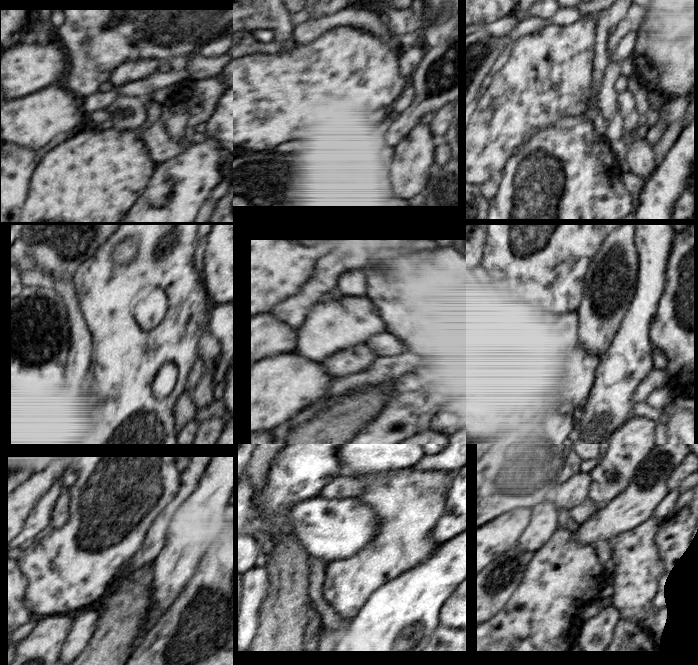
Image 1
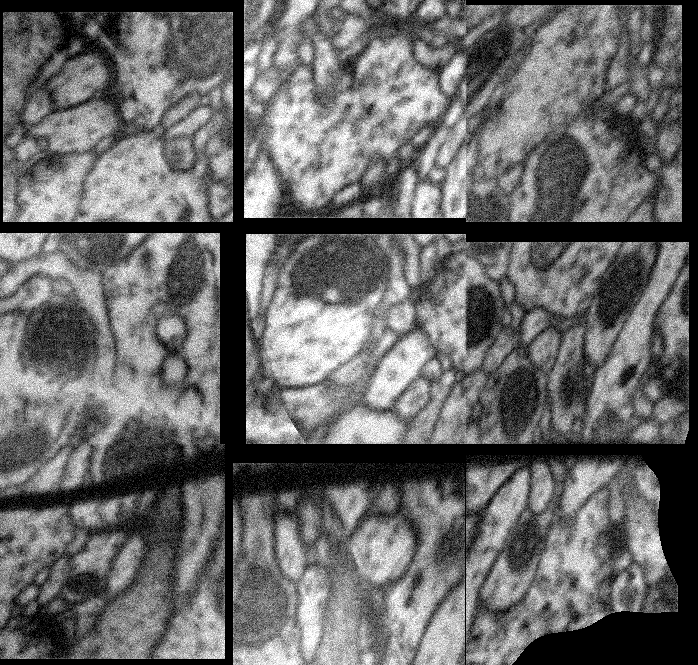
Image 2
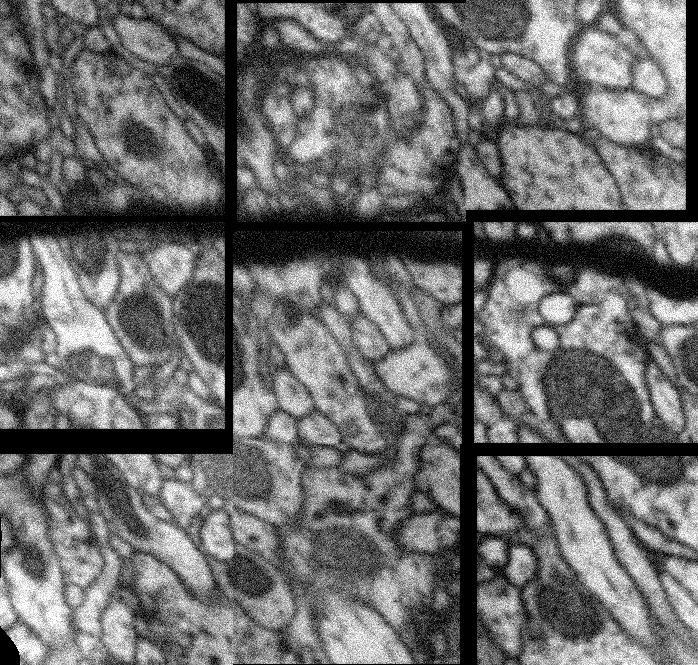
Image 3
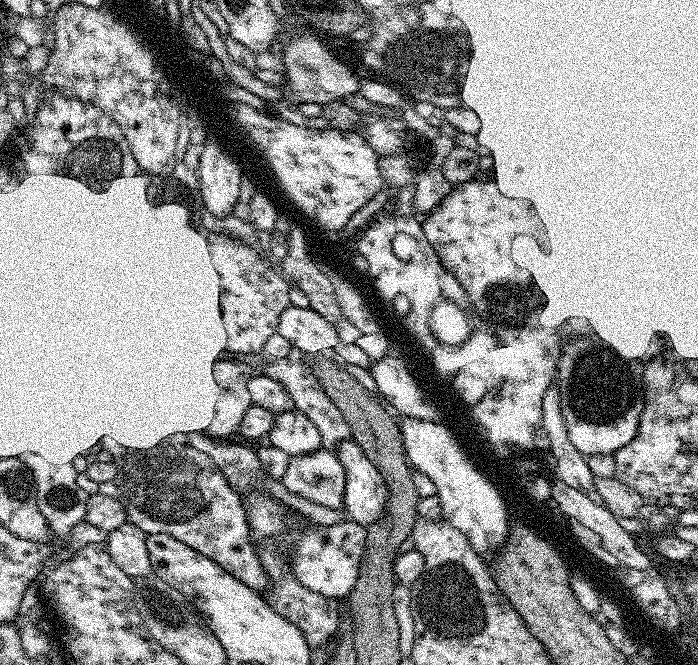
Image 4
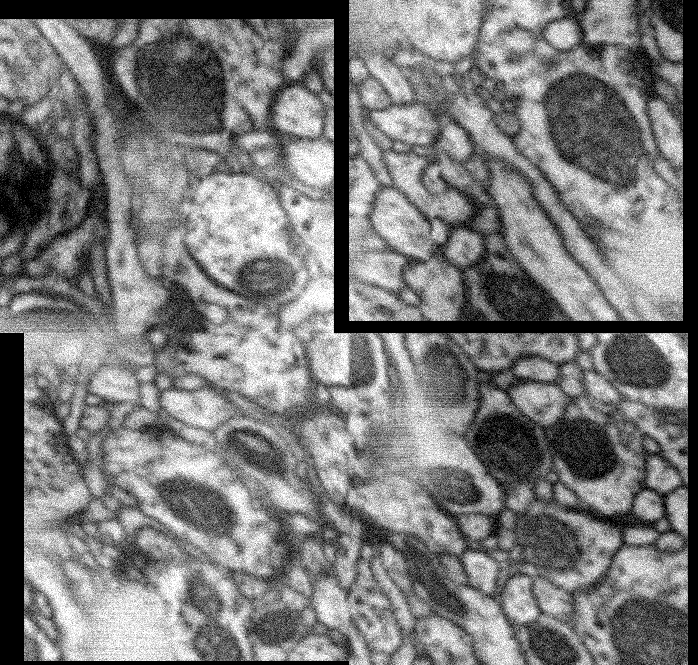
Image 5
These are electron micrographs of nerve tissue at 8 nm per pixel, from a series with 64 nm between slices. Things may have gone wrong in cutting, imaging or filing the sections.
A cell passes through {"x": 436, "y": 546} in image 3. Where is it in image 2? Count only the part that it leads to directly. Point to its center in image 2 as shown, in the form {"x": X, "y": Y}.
{"x": 388, "y": 551}

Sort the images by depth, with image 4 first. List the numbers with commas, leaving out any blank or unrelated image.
4, 1, 2, 3, 5

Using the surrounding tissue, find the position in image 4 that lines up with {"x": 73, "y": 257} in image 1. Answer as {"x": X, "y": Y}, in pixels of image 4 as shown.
{"x": 509, "y": 322}

